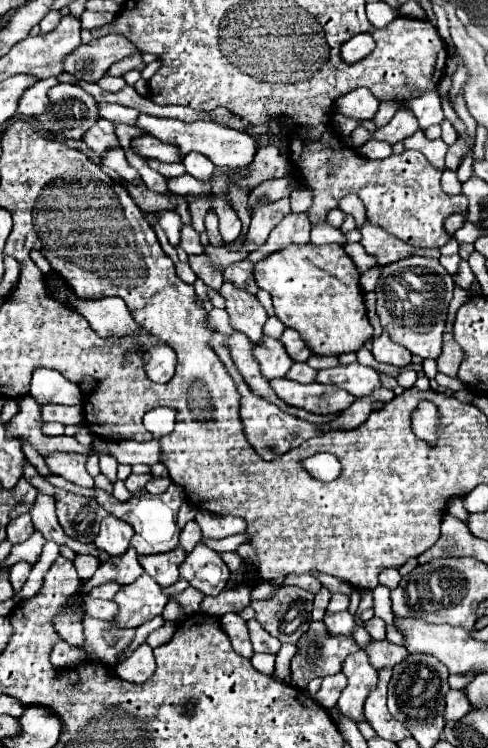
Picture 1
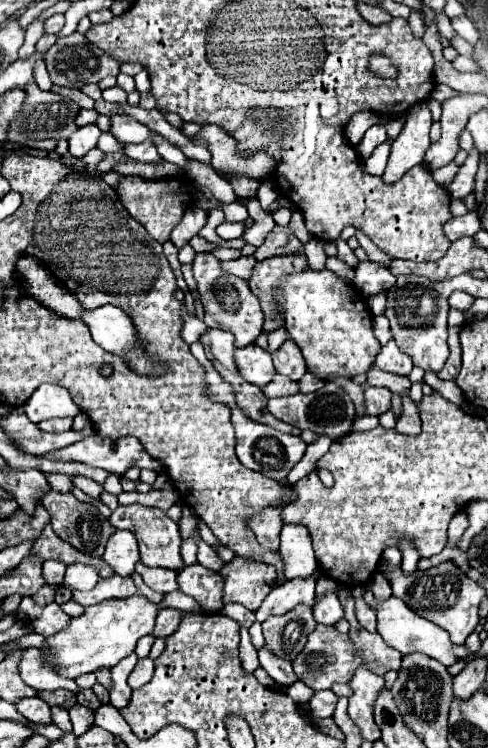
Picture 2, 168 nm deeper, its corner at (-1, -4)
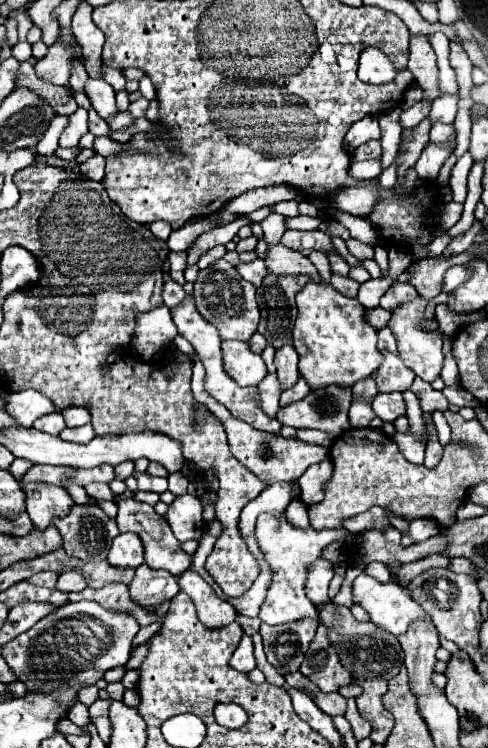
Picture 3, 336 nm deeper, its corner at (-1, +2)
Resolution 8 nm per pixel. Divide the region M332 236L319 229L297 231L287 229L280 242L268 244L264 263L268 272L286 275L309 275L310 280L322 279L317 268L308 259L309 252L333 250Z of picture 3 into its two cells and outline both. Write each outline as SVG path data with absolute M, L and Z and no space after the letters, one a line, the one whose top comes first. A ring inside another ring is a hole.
M287 229L280 240L283 244L296 251L301 251L303 255L308 256L311 251L331 252L333 250L332 236L319 229L314 231L297 231Z
M282 242L268 244L264 260L268 272L286 275L309 275L310 280L322 279L319 276L317 268L313 266L308 256L303 255L301 251L291 249Z

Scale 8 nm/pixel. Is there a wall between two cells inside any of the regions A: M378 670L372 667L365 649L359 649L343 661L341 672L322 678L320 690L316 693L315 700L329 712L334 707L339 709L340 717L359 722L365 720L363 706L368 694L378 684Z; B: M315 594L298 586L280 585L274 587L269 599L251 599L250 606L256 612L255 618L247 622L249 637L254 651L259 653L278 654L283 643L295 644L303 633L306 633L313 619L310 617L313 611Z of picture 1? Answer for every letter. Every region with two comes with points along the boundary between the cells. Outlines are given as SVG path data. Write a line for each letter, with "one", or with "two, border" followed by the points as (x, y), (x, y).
A: two, border (341, 671), (346, 677), (346, 684), (337, 698), (337, 706)
B: two, border (256, 618), (261, 626), (282, 644)

